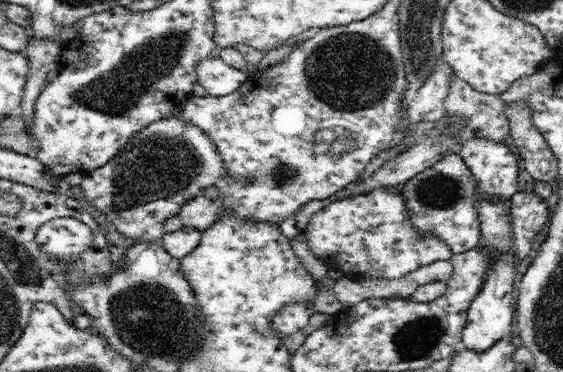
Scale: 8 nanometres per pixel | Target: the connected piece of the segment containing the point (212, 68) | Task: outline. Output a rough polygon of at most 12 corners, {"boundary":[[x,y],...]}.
{"boundary":[[218,54],[196,65],[208,96],[233,94],[248,81]]}

